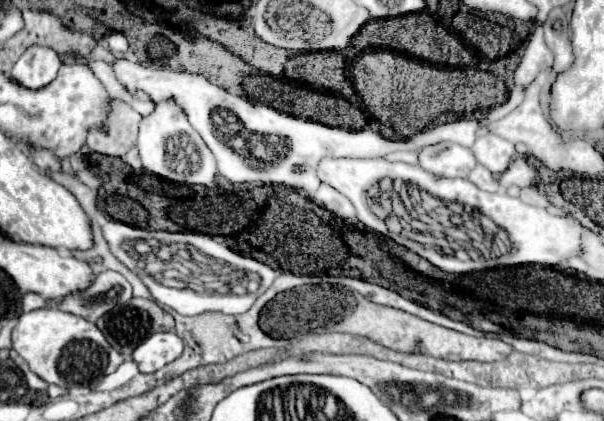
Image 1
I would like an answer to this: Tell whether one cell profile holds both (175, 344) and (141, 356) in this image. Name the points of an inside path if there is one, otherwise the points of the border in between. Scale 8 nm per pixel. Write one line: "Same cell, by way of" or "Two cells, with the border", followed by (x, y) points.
Same cell, by way of (157, 347)

